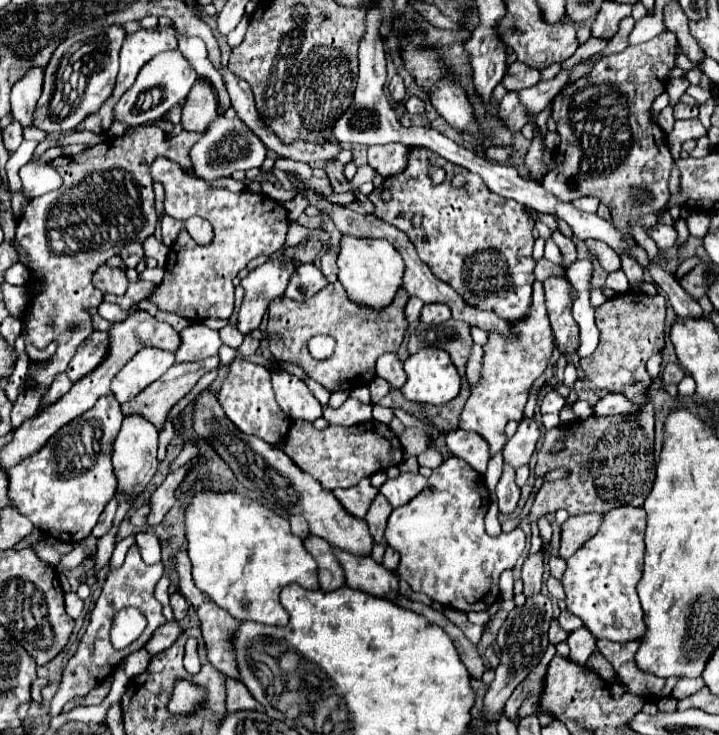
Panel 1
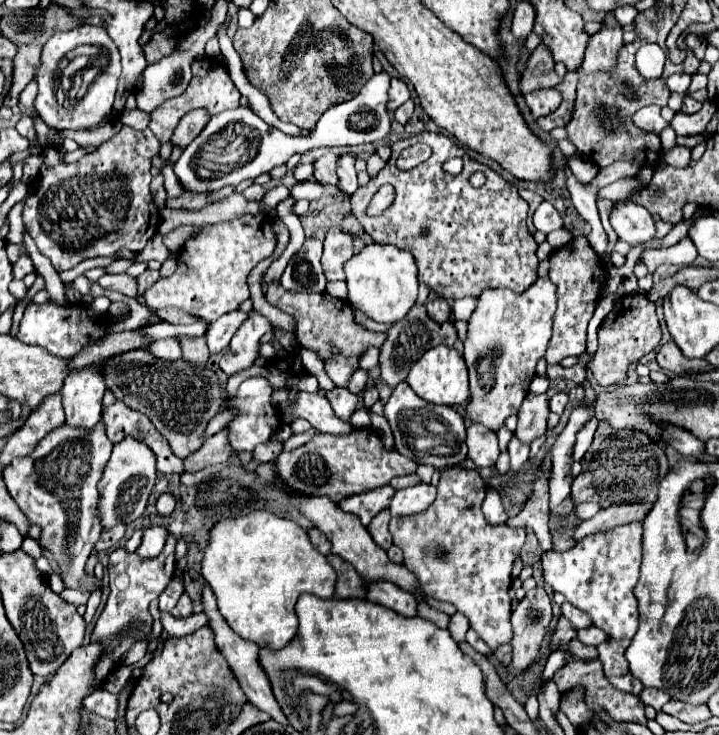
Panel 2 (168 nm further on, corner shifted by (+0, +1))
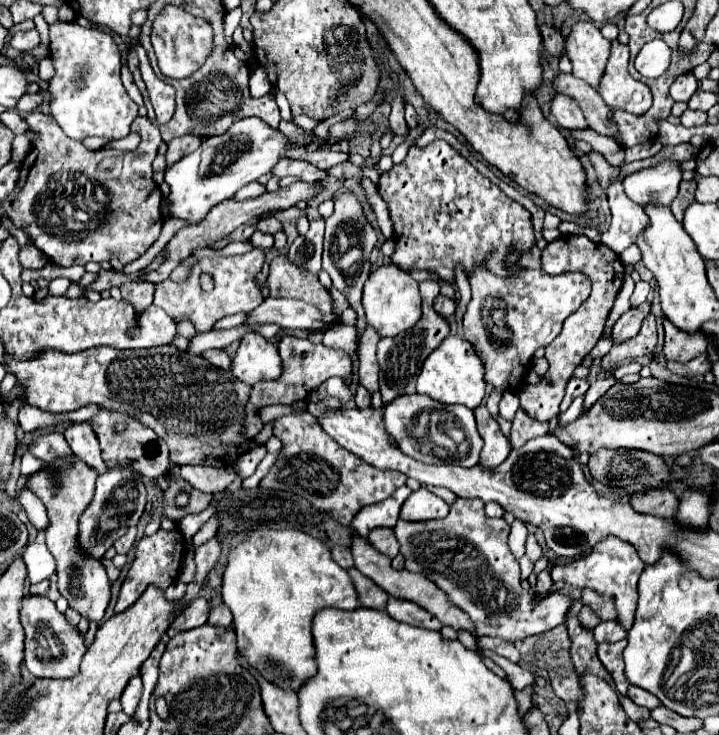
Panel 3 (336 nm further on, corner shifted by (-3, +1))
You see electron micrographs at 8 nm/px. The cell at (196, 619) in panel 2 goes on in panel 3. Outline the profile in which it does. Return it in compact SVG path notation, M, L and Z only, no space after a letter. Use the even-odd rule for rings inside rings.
M218 605L210 611L210 617L208 617L208 623L210 625L220 625L220 627L228 627L232 623L232 613L226 605Z

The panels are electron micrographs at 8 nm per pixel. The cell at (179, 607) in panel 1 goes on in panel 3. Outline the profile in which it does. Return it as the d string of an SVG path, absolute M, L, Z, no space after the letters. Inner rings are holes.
M202 597L192 599L192 601L186 605L186 609L174 619L174 623L172 623L170 629L168 629L168 635L174 637L174 635L180 633L180 631L188 631L188 629L194 629L194 627L204 625L206 619L208 619L208 611L210 611L210 609L208 609L208 601L206 601L206 599L202 599Z

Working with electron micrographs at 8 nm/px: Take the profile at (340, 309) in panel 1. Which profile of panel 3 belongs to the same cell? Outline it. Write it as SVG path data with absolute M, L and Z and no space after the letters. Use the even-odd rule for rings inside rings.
M276 257L270 263L270 275L266 281L270 297L292 297L306 301L320 309L320 313L332 313L332 297L320 285L318 277L312 277L294 267L286 257Z

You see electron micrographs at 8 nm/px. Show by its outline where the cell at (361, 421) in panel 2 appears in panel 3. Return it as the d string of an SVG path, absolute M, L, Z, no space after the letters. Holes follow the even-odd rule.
M400 395L396 401L384 407L384 425L388 433L396 439L400 451L416 461L428 465L442 465L442 463L456 463L464 467L474 467L478 463L478 455L482 449L482 437L476 431L476 421L472 409L464 405L442 405L426 395ZM440 429L460 429L464 433L462 441L450 439Z

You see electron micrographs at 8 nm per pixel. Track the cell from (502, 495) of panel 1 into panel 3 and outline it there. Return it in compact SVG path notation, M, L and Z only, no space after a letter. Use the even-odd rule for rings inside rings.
M518 409L516 417L512 421L512 437L510 437L510 443L512 443L514 449L520 449L526 441L530 441L534 437L540 437L540 435L546 435L546 433L548 433L548 423L534 421L522 409Z

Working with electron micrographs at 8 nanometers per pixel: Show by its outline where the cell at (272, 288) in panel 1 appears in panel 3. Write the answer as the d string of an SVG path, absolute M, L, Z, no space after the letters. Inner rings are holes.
M246 333L232 359L232 375L248 385L262 379L276 379L282 371L278 349L260 333Z

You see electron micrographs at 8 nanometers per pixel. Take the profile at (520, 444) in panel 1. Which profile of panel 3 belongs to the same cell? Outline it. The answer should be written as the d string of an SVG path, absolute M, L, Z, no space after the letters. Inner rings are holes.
M562 235L560 239L548 243L548 247L542 251L542 269L550 275L566 273L566 271L580 271L592 283L590 297L584 301L584 305L580 309L576 309L574 315L570 315L564 321L560 335L546 347L546 359L550 363L548 373L542 377L542 381L538 385L526 385L518 393L520 407L528 413L528 417L532 417L536 421L550 421L552 417L558 415L558 405L564 397L564 387L566 387L568 379L572 377L572 371L582 363L582 359L588 355L588 351L596 345L598 337L602 335L608 313L610 313L614 299L622 287L624 265L620 263L618 255L612 253L612 249L608 249L602 243L592 243L584 235Z

